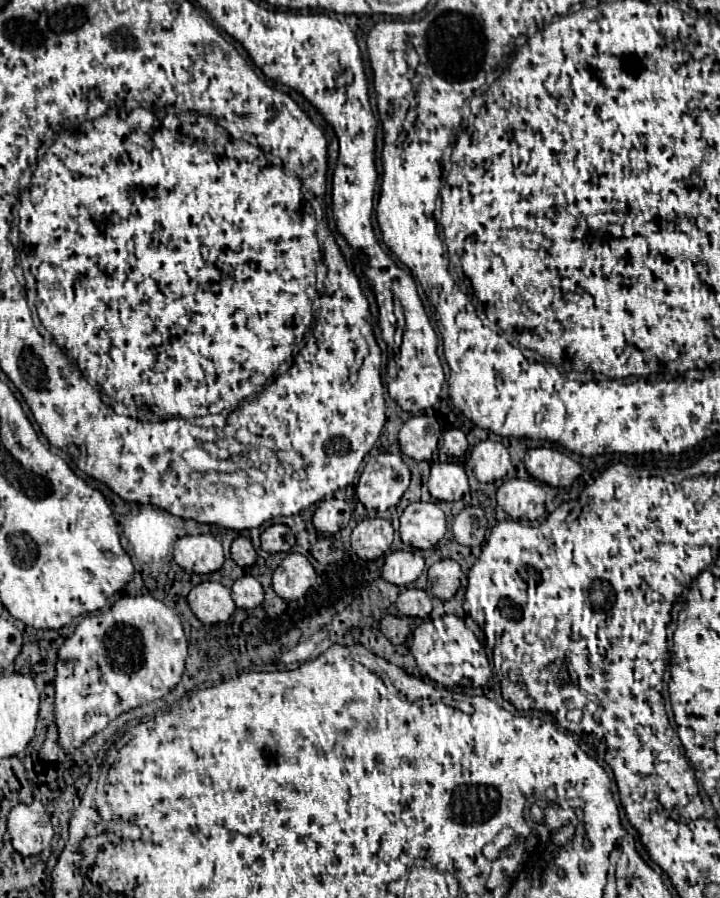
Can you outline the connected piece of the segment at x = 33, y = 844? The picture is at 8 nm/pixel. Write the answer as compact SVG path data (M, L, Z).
M19 803L11 809L7 819L11 843L21 855L37 855L45 851L53 839L53 827L47 813L35 813L29 805Z

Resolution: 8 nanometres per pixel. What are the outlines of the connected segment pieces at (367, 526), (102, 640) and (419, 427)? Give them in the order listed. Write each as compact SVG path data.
M365 517L351 533L351 549L361 559L377 559L391 551L393 527L387 519Z
M151 595L121 597L109 613L85 615L75 633L59 649L55 677L55 723L59 727L59 743L63 749L81 747L91 735L107 727L109 721L123 711L147 705L167 695L179 681L187 659L187 639L179 615L163 601Z
M415 415L407 419L399 431L401 451L415 461L431 459L437 449L439 433L441 429L433 415Z

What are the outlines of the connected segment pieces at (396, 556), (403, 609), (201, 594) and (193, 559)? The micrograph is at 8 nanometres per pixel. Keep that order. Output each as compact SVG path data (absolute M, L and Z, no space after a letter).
M393 551L389 557L385 557L385 565L383 565L383 579L387 579L393 585L405 587L409 583L413 583L421 571L425 569L425 561L421 555L411 553L411 551Z
M417 587L403 589L397 597L397 609L407 617L427 617L431 613L431 599Z
M203 581L189 593L189 607L203 623L221 623L227 621L233 611L235 603L231 599L231 591L217 581Z
M185 535L175 543L175 561L187 573L207 575L223 565L223 547L213 535Z

